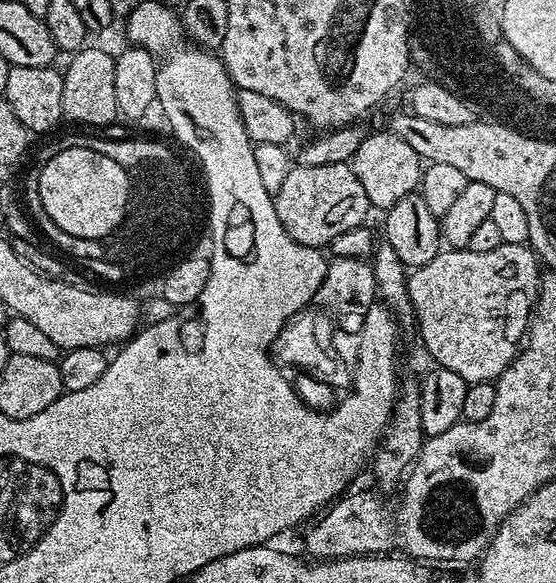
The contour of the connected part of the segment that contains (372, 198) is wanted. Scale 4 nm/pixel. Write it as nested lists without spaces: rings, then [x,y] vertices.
[[[391,131],[384,133],[369,132],[366,139],[362,139],[362,147],[354,151],[350,162],[354,175],[358,175],[358,183],[362,183],[362,188],[366,190],[366,199],[373,210],[386,211],[398,203],[398,199],[406,199],[406,195],[417,192],[420,188],[420,179],[422,176],[422,159],[406,139],[398,139]]]

